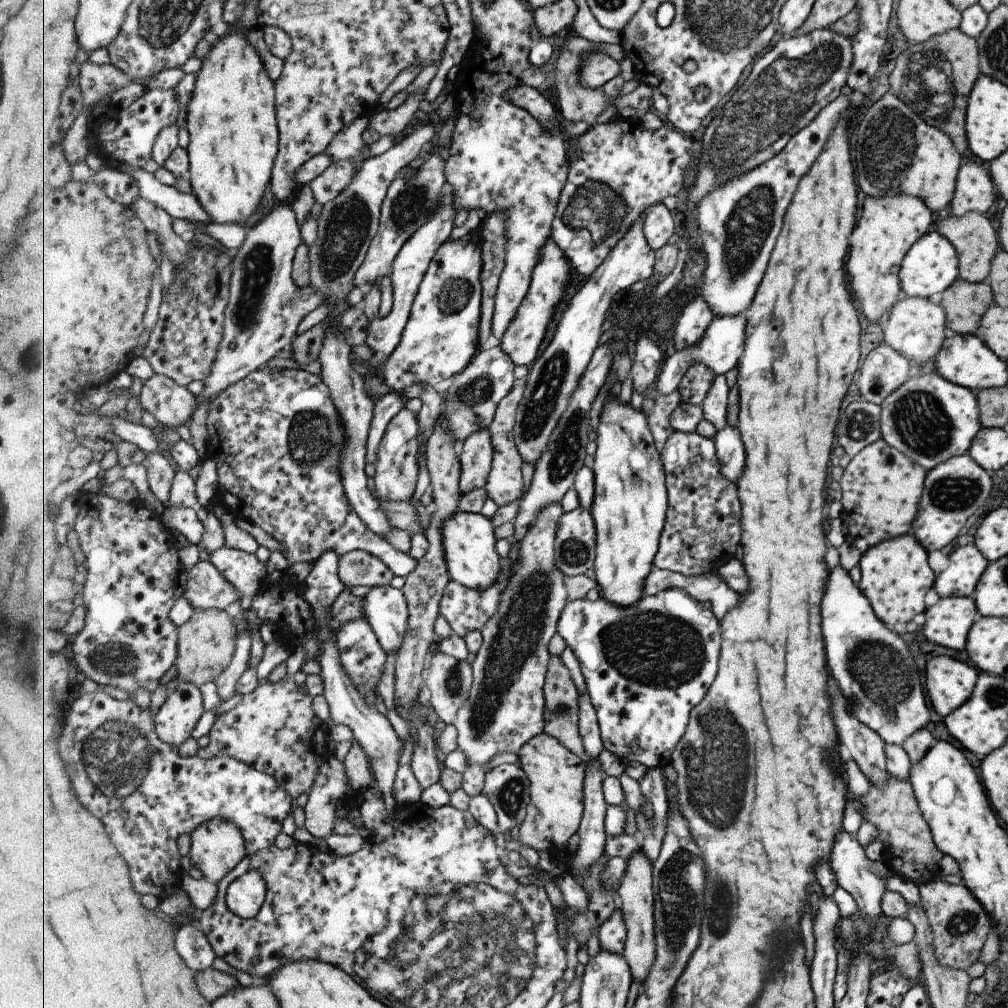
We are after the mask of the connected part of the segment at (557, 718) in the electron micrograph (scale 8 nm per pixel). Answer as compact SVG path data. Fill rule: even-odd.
M562 655L552 656L544 693L546 694L547 702L547 718L544 732L557 737L569 750L586 760L588 752L584 745L584 738L580 733L580 692L573 680L571 669L565 664Z

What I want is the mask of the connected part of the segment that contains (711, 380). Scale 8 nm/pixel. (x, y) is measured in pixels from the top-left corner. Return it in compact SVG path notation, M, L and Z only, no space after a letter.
M693 363L684 374L680 387L683 403L701 405L716 382L716 372L703 363Z

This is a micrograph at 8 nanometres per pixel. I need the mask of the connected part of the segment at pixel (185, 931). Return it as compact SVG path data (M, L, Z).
M183 925L177 930L177 950L193 972L203 972L213 966L217 956L212 942L198 925Z

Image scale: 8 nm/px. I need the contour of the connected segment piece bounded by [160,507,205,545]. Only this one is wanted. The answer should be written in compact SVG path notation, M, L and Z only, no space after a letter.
M171 507L165 509L160 517L163 522L177 528L177 531L182 533L190 544L198 544L205 536L205 525L198 516L197 509Z

